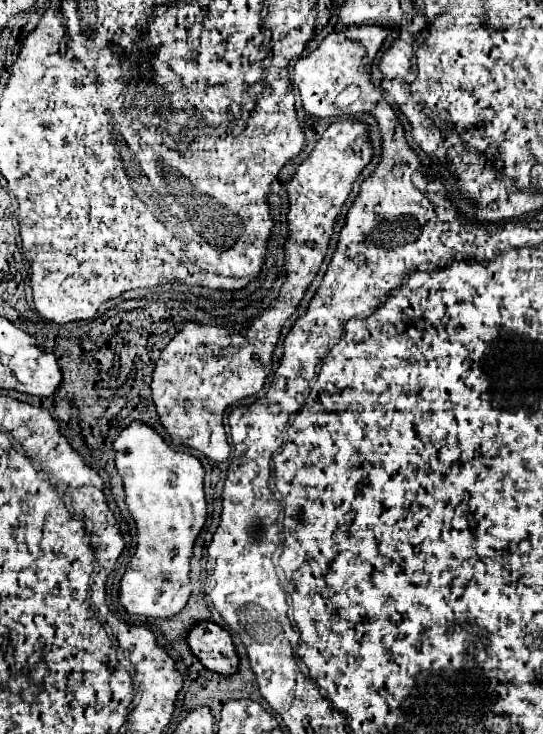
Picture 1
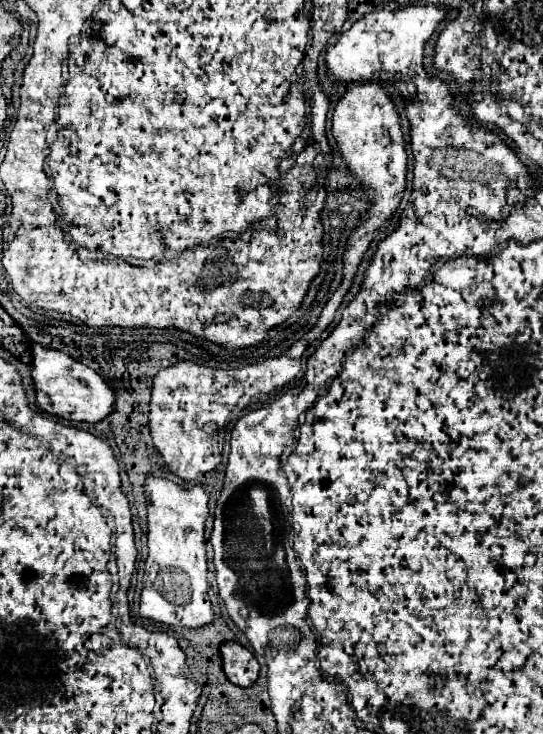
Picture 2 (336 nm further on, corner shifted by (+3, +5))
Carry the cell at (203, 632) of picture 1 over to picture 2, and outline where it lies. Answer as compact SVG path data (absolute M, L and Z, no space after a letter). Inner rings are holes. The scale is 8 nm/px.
M229 640L221 644L219 652L223 662L223 672L233 684L247 688L257 680L259 662L253 656L253 652L249 652L245 646L241 646L235 640Z

